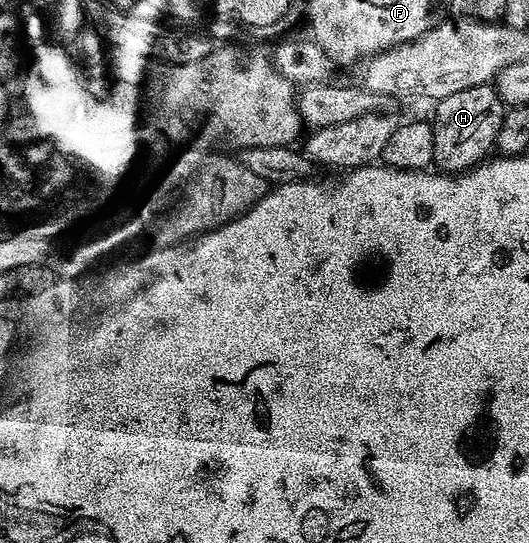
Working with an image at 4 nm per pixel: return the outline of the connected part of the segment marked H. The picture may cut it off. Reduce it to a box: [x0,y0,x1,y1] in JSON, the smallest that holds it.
[433,84,508,174]

